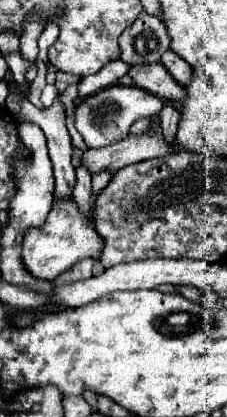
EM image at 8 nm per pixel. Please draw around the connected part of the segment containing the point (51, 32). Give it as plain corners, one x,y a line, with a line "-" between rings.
49,22
49,24
45,26
44,31
38,39
39,53
37,59
43,60
43,62
45,62
46,65
49,64
47,56
48,49
56,41
58,35
59,26
57,26
57,24
53,24
53,22

